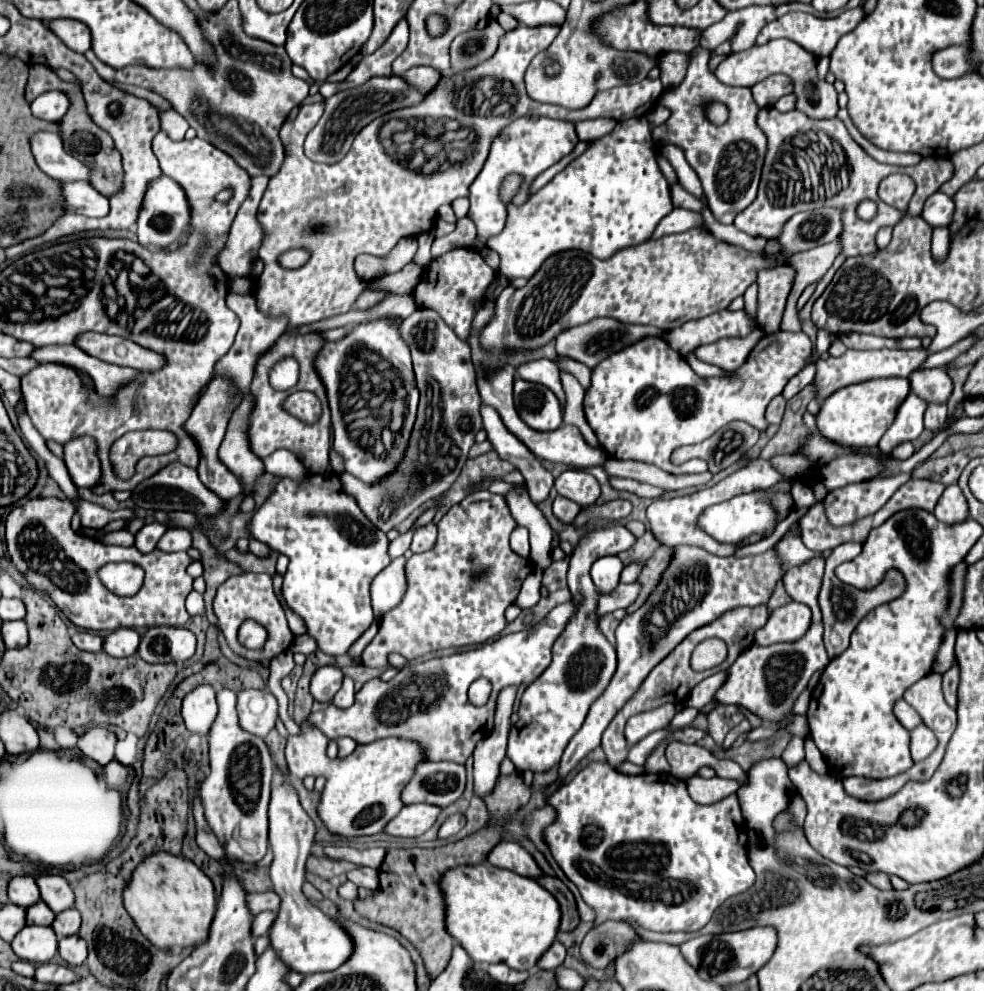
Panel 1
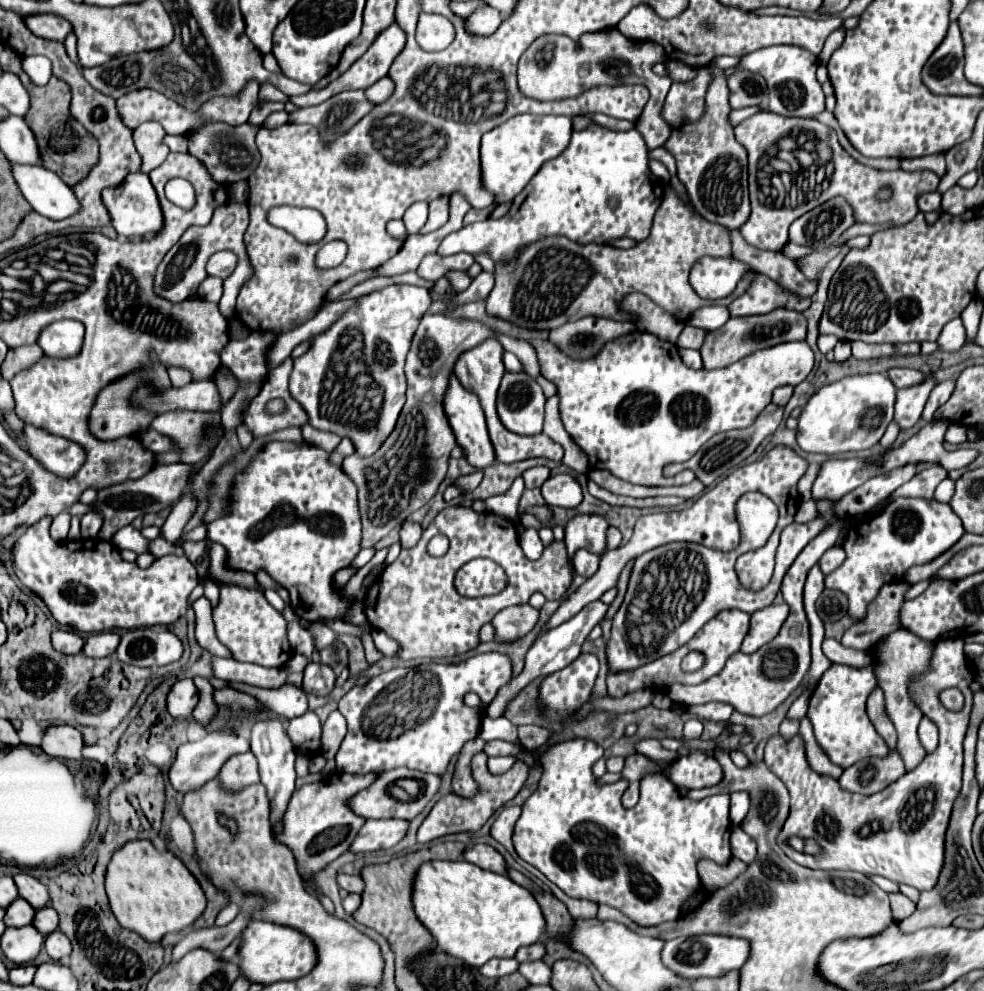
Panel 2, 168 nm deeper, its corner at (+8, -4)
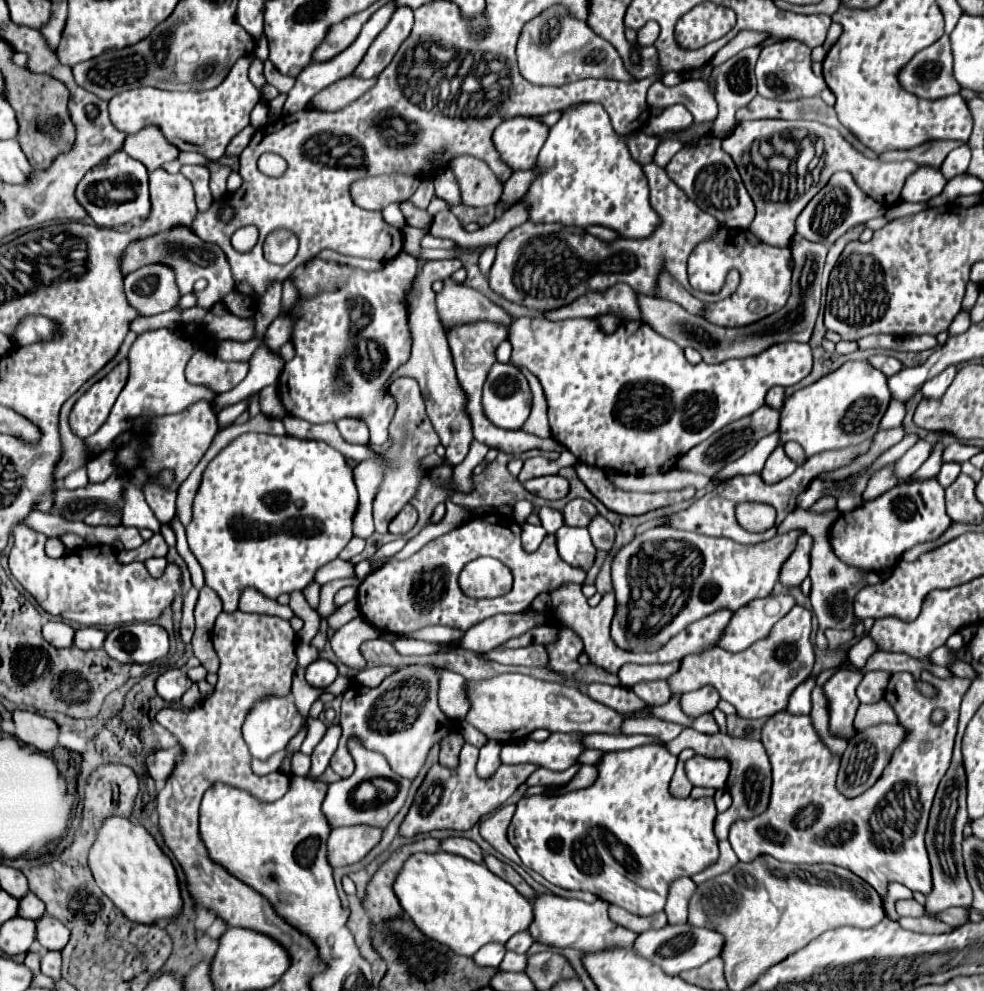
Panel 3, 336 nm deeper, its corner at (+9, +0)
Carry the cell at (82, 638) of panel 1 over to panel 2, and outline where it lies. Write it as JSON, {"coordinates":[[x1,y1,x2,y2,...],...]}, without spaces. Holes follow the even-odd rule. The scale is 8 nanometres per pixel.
{"coordinates":[[56,630,52,634,52,644,56,650,60,650,64,654,78,654,84,648,82,636,78,636,74,632,64,632,64,630]]}

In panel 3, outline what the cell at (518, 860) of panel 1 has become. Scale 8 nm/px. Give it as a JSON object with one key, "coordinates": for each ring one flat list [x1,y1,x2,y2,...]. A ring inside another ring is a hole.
{"coordinates":[[445,838,441,840,441,850,445,852,451,852,451,854,457,854,457,856,463,856,467,860,473,860,473,862,483,862,483,854,481,854,481,848,473,842,473,840,467,840,467,838]]}

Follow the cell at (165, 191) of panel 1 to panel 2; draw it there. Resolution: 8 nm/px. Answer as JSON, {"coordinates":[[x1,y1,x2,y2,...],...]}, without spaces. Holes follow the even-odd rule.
{"coordinates":[[144,172,130,174,118,188,110,188,110,190,102,192,102,196,106,200,106,208,110,208,112,226,116,228,116,232,120,236,142,240,146,236,156,236,164,228,162,206,160,206,158,194,156,194,148,174,144,174]]}

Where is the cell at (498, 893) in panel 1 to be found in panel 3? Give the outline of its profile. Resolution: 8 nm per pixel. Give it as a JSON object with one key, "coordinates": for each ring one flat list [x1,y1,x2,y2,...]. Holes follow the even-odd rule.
{"coordinates":[[447,852,413,854,397,874,393,882,393,892,399,898,403,912,415,922,415,926,425,936,437,940,439,944,449,946,453,952,461,956,473,956,481,946,489,942,505,944,515,932,527,930,533,916,533,908,529,900,517,894,511,884,507,884,505,880,489,872,483,864,475,864,471,860,465,860,463,856,455,856]]}

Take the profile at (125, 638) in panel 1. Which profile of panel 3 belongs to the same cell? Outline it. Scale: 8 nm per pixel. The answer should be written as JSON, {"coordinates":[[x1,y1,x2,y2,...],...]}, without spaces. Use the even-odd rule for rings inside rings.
{"coordinates":[[77,628,73,644,77,648,89,650,89,648,101,648,103,640,105,640,105,632,99,628]]}

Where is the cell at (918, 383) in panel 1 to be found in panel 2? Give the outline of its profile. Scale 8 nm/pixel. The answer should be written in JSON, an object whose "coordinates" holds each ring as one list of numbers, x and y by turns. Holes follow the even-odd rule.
{"coordinates":[[890,368,888,376,896,388,912,388,926,380,926,374,912,368]]}

